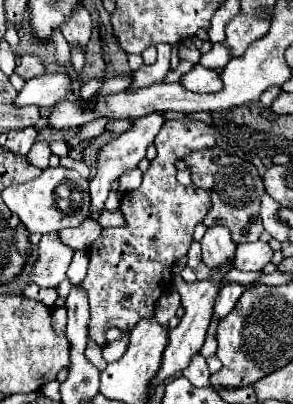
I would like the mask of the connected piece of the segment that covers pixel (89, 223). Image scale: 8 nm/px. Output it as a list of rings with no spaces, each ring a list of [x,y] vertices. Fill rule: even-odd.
[[[86,218],[80,226],[76,228],[70,228],[70,230],[60,230],[58,236],[60,240],[70,246],[72,250],[80,250],[80,248],[88,248],[102,232],[102,226],[92,220],[92,218]]]

